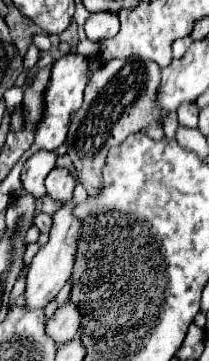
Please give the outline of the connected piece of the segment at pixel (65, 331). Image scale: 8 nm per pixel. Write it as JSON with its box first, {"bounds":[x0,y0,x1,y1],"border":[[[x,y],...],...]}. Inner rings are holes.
{"bounds":[47,299,81,343],"border":[[[67,299],[47,321],[47,335],[51,335],[57,343],[65,343],[77,337],[79,327],[81,327],[79,307],[75,307],[75,303],[71,305]]]}

